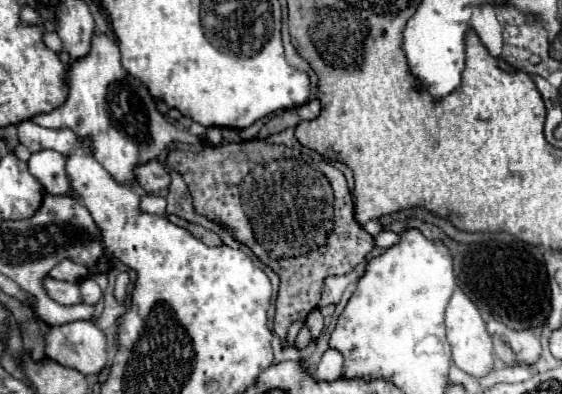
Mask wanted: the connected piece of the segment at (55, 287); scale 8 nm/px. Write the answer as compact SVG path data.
M45 277L43 279L43 287L47 291L47 295L51 299L55 299L61 305L77 305L81 303L81 293L79 293L79 285L77 283L67 283L67 281L57 281L53 277Z

